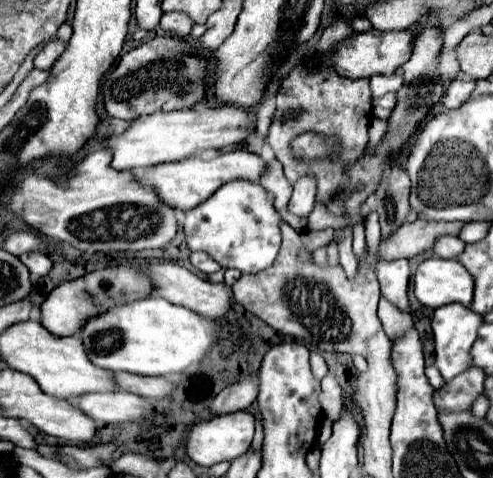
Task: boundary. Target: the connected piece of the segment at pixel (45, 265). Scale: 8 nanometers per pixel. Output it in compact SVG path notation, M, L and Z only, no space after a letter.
M23 253L19 259L29 269L31 275L43 277L51 269L51 259L47 255L43 255L43 253Z

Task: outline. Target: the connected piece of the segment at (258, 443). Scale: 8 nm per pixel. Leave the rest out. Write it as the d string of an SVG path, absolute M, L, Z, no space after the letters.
M255 413L255 435L252 441L252 449L254 451L260 452L263 444L263 425L261 425L261 415Z

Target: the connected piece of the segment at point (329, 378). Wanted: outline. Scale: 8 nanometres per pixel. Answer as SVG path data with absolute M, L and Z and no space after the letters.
M329 371L323 381L321 381L321 407L323 407L323 413L331 419L331 421L337 421L339 413L341 413L341 407L343 407L343 401L341 401L341 385L337 381L337 377Z

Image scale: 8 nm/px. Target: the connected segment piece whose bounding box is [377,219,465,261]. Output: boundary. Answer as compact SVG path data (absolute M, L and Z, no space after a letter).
M417 219L413 223L401 225L383 245L379 245L377 255L381 259L409 259L423 251L433 249L433 241L441 235L459 235L463 221L425 221Z

